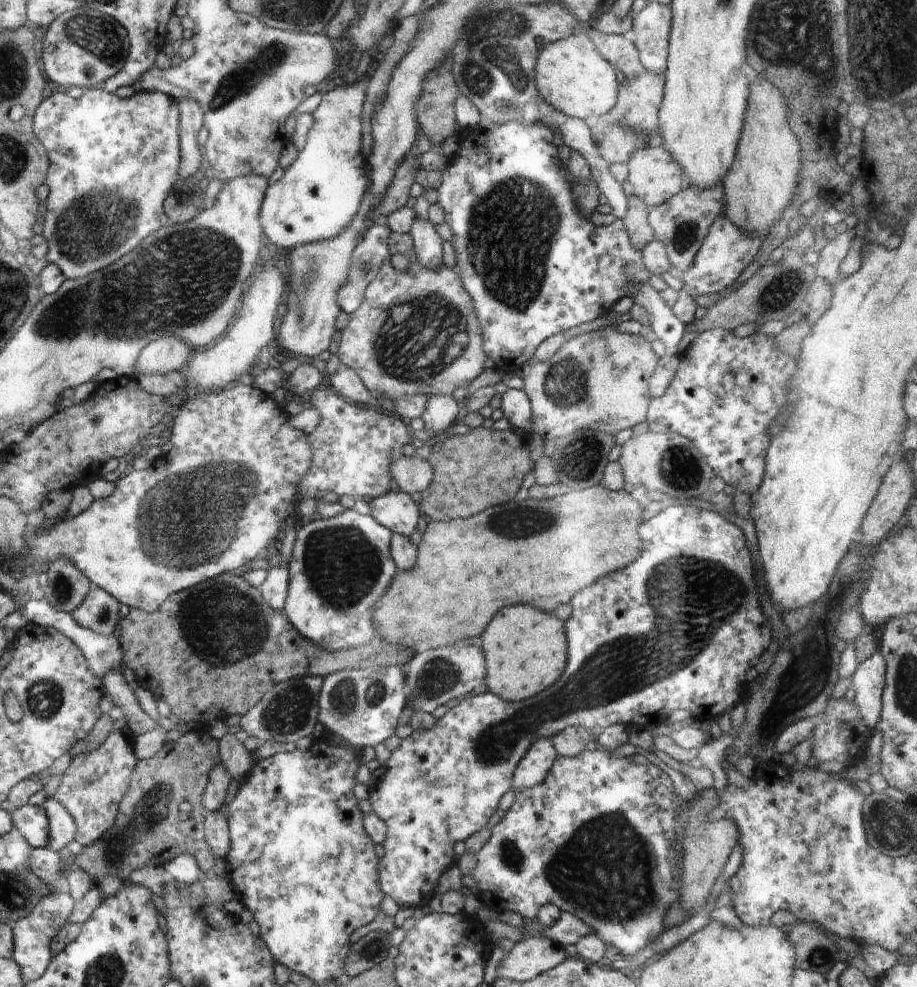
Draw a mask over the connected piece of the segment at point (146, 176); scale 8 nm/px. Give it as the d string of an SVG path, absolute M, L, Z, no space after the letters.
M88 88L78 99L72 98L67 93L53 93L38 106L34 116L33 128L38 139L45 145L46 152L50 154L50 180L46 180L46 185L50 189L48 199L44 203L44 220L40 223L39 234L43 236L47 243L46 260L54 264L66 278L78 280L86 274L98 272L104 266L116 262L120 256L126 252L134 250L148 234L156 232L158 228L164 226L164 198L170 192L170 186L178 178L178 162L180 162L180 148L178 148L178 114L176 98L163 94L159 91L146 91L140 89L130 98L118 98L116 94L104 92L104 89Z

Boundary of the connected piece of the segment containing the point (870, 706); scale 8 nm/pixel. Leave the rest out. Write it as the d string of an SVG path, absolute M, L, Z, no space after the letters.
M876 652L859 664L854 672L852 687L856 691L855 704L864 726L875 730L881 718L881 697L885 686L886 664L882 654Z

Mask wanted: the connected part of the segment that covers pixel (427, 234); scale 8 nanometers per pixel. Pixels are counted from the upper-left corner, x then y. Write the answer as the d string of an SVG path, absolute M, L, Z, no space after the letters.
M416 218L410 230L419 266L428 271L436 271L443 264L443 240L434 224L429 220Z

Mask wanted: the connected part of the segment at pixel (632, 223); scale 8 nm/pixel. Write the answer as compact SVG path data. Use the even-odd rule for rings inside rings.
M634 195L627 200L627 212L622 218L631 246L639 251L655 240L654 232L647 222L649 209L640 198Z

